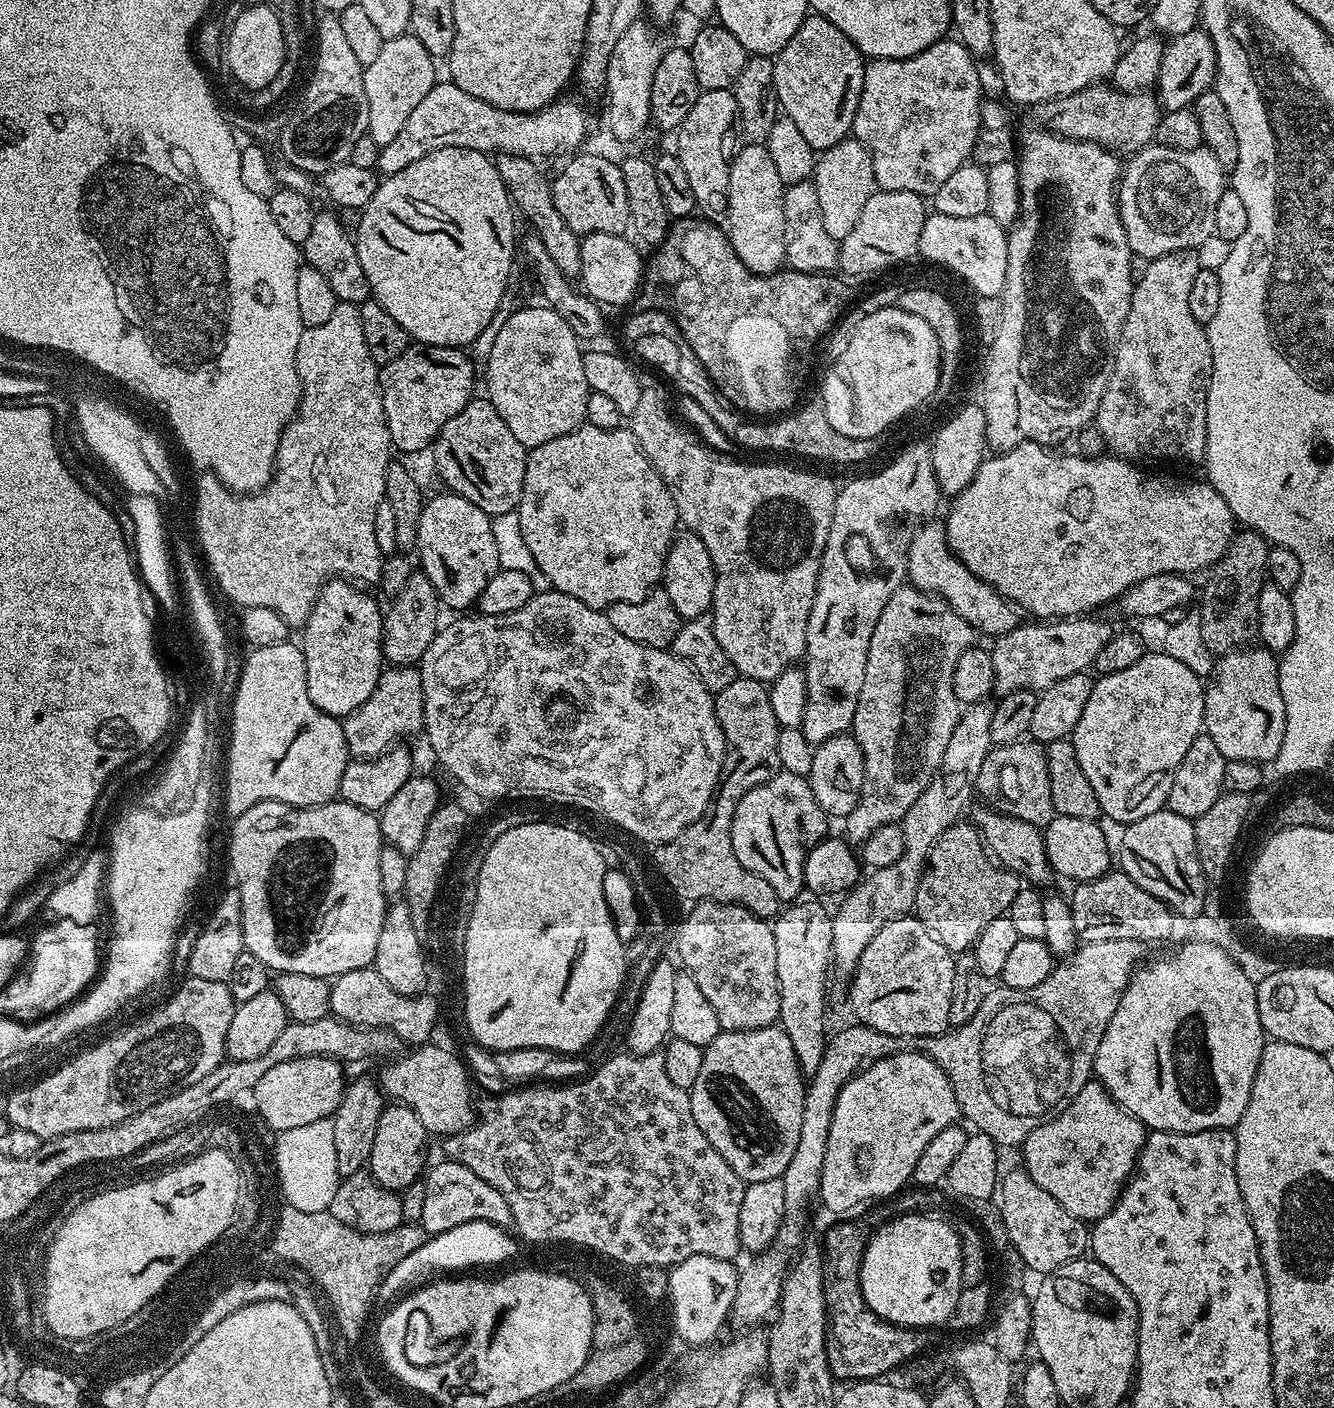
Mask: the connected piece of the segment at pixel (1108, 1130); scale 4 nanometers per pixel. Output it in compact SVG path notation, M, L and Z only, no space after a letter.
M1089 1082L1061 1116L1038 1126L1024 1139L1022 1167L1074 1218L1095 1222L1120 1199L1144 1150L1145 1139L1141 1120L1131 1116L1103 1084Z

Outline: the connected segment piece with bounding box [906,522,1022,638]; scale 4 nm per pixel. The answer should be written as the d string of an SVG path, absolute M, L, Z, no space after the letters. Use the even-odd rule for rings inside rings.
M936 522L923 525L925 528L920 532L920 540L914 541L912 549L909 547L906 552L907 579L911 587L921 588L924 592L932 592L935 596L941 596L942 599L947 600L955 612L962 614L962 618L966 618L966 622L970 622L973 628L981 633L986 632L992 636L991 638L999 638L1020 627L1022 616L1017 605L1007 600L1005 596L1001 596L988 581L981 580L973 574L955 551L949 547L945 529L941 525L939 528L938 525L932 523Z

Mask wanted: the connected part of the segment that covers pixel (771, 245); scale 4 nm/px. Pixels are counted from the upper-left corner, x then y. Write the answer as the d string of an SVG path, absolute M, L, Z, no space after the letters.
M745 143L733 155L728 187L726 231L738 258L751 272L771 276L785 267L786 214L784 213L785 185L778 178L778 169L764 144Z

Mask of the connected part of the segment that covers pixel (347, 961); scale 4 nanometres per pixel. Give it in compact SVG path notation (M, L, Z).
M341 798L330 800L326 804L315 804L313 808L295 808L277 800L263 800L250 806L250 810L235 817L231 823L232 841L228 844L228 860L236 875L234 891L240 897L240 929L244 935L244 951L258 958L258 962L262 962L265 968L276 974L289 972L335 978L350 970L369 967L376 959L378 934L382 934L386 911L386 897L379 882L379 852L382 847L379 815L375 811L348 804Z

